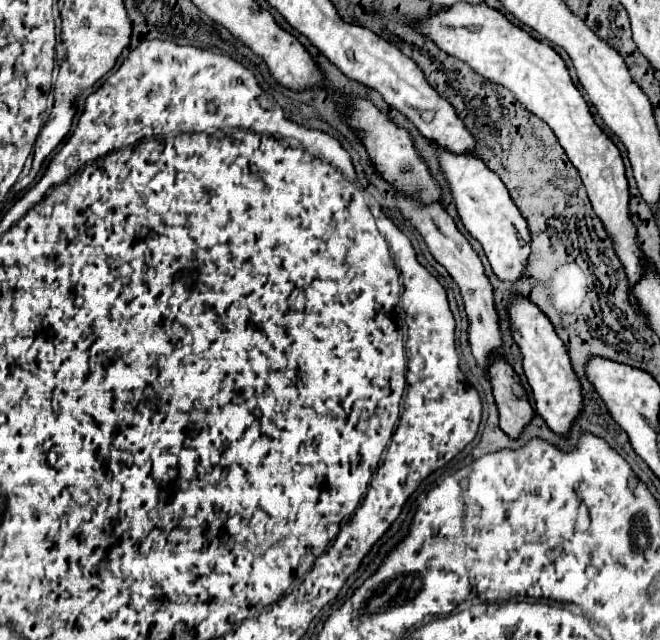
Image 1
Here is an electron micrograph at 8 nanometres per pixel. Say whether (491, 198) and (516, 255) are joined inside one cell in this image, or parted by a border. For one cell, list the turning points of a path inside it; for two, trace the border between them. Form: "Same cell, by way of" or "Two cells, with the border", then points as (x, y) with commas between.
Same cell, by way of (496, 229)

